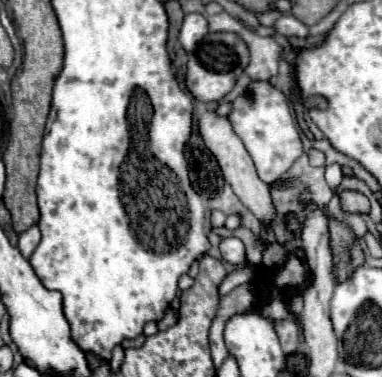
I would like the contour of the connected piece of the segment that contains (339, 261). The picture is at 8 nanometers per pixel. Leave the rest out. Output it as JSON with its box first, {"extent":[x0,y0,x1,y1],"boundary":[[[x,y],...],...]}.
{"extent":[330,220,364,280],"boundary":[[[330,220],[330,246],[334,254],[336,280],[344,280],[356,266],[364,264],[364,252],[358,238],[348,226],[336,220]]]}

